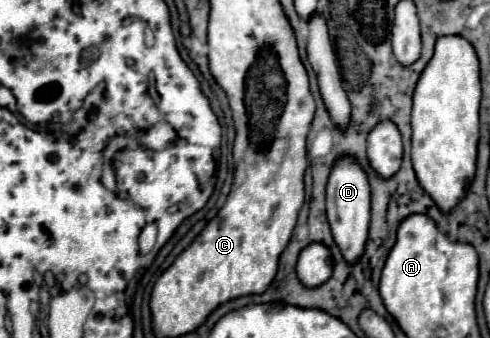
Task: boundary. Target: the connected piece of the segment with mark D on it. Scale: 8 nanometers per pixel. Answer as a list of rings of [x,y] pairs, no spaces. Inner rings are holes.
[[[345,154],[335,160],[329,180],[327,180],[327,218],[331,224],[333,238],[337,246],[341,248],[347,262],[353,264],[357,256],[361,256],[367,232],[369,232],[369,202],[371,202],[371,188],[365,170],[359,166],[359,162]]]

